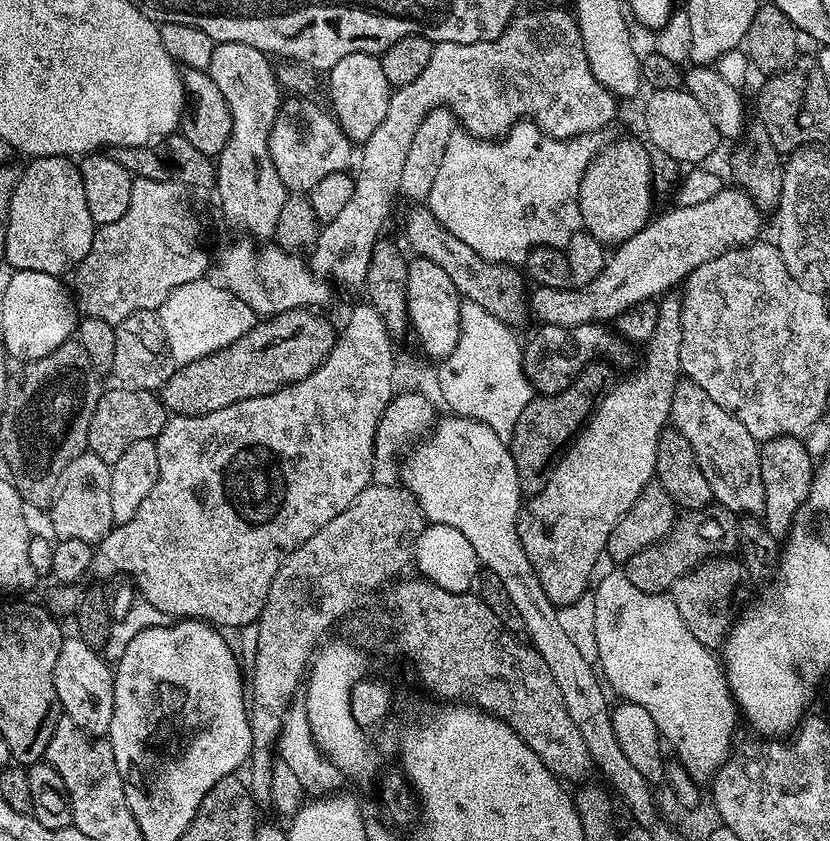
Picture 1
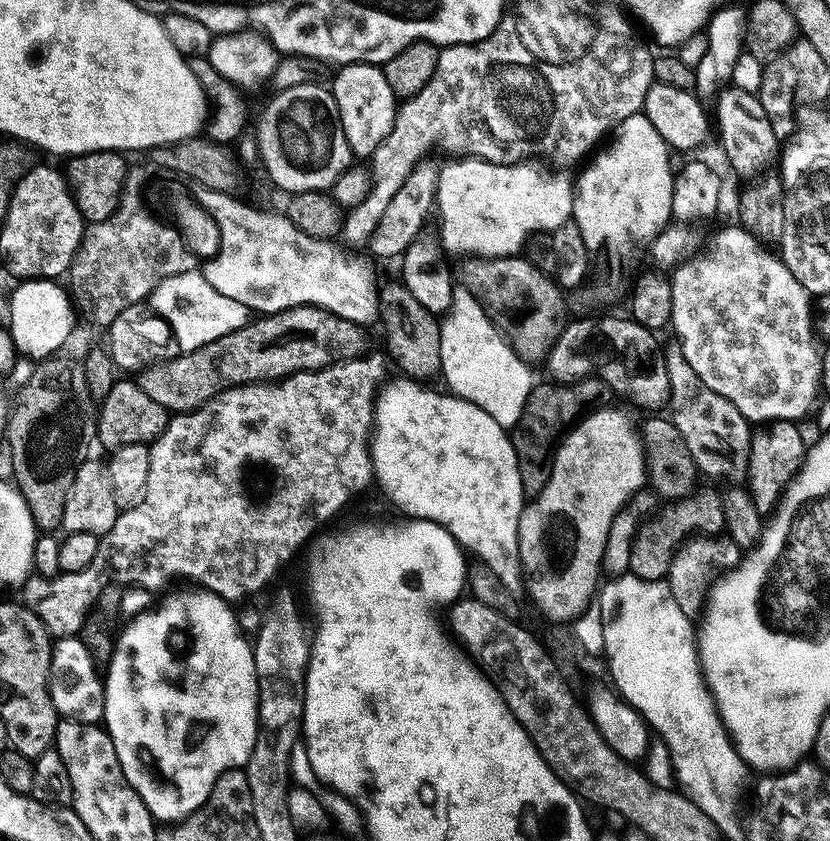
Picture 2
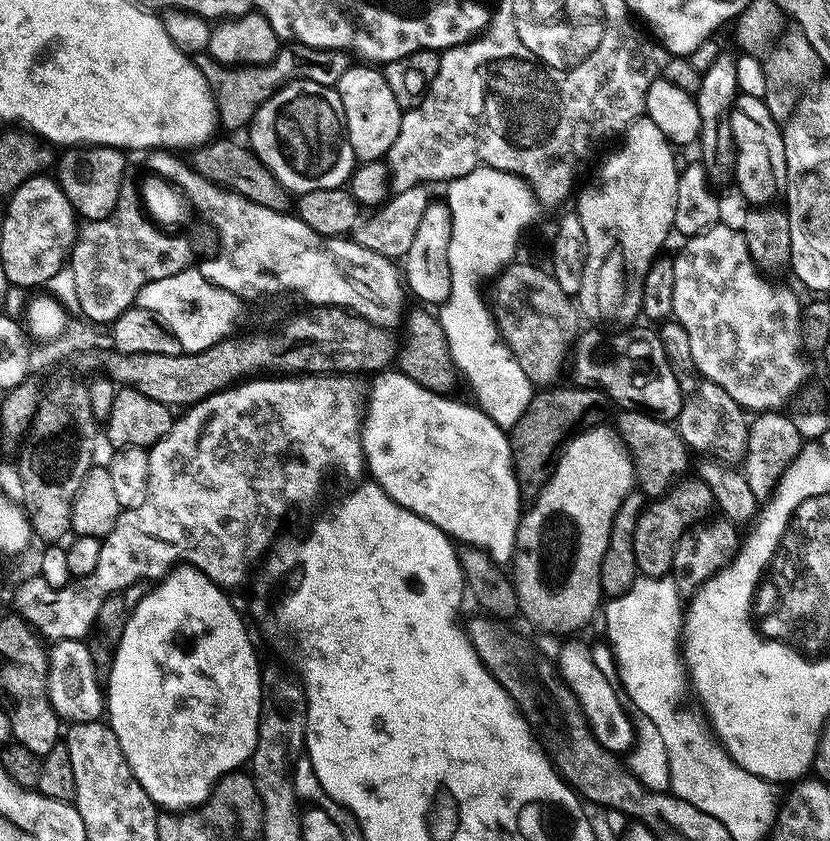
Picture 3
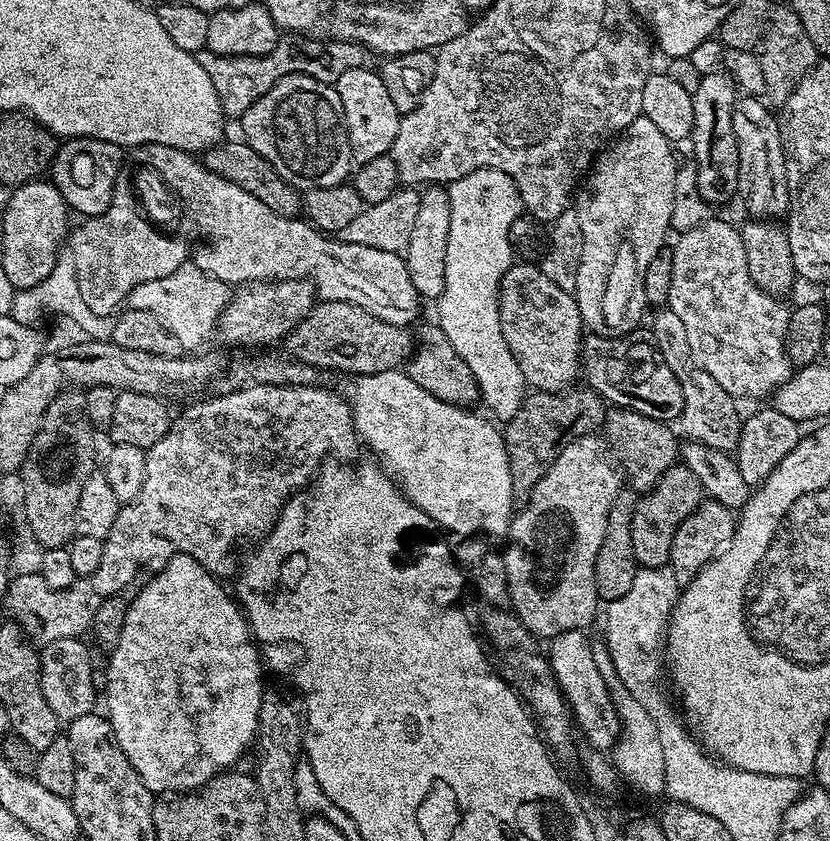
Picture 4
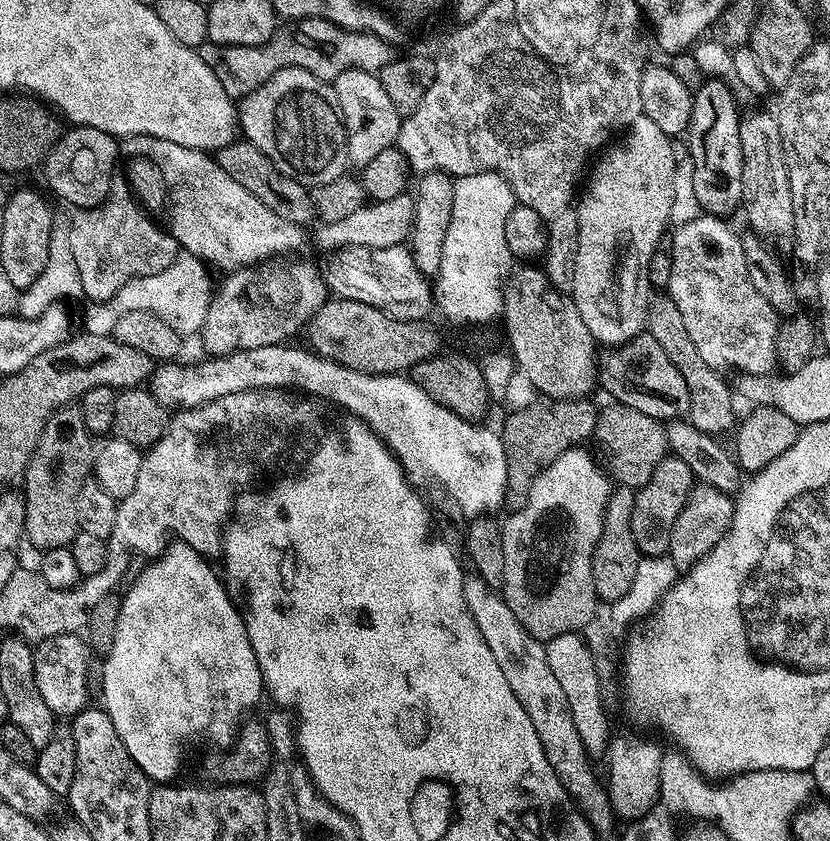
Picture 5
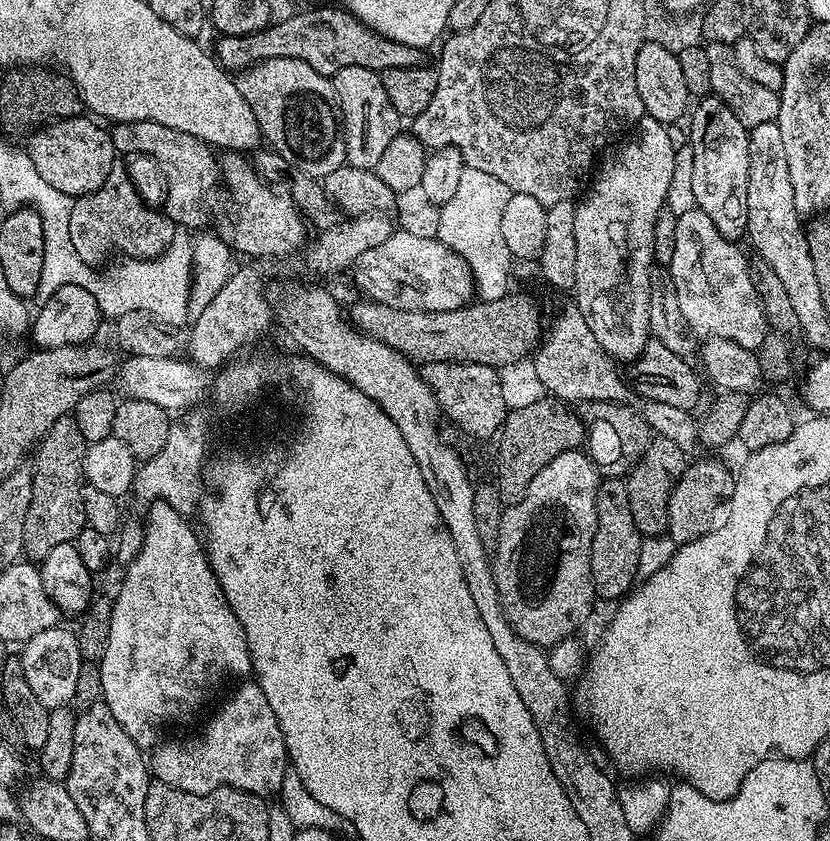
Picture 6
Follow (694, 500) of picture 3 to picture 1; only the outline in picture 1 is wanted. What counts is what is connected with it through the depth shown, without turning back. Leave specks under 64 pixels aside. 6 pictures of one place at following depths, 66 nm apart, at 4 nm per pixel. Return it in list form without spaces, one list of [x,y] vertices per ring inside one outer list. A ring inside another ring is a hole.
[[[709,506],[689,511],[677,519],[668,537],[634,554],[634,558],[630,558],[628,563],[623,565],[623,574],[630,578],[630,582],[634,582],[634,586],[638,586],[638,590],[667,593],[674,586],[674,582],[687,576],[692,569],[699,568],[713,558],[724,558],[735,553],[741,543],[740,529],[737,513],[725,508]]]

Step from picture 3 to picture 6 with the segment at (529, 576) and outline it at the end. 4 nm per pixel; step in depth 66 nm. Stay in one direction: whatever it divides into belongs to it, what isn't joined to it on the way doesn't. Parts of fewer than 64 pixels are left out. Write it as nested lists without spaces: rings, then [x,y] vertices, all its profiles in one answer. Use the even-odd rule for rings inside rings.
[[[577,450],[566,454],[558,454],[558,458],[554,458],[554,462],[542,466],[542,470],[538,470],[538,474],[534,474],[534,482],[530,482],[530,486],[524,491],[523,496],[519,497],[515,502],[509,503],[502,514],[502,526],[498,526],[498,542],[490,556],[494,582],[498,588],[498,598],[502,604],[502,610],[510,622],[510,626],[518,635],[526,638],[526,642],[530,642],[539,648],[549,650],[564,639],[575,637],[581,631],[586,616],[590,614],[592,604],[598,599],[592,582],[590,554],[592,553],[592,539],[596,529],[596,495],[598,494],[601,479],[601,473],[596,465],[592,463],[591,456],[583,451]]]

